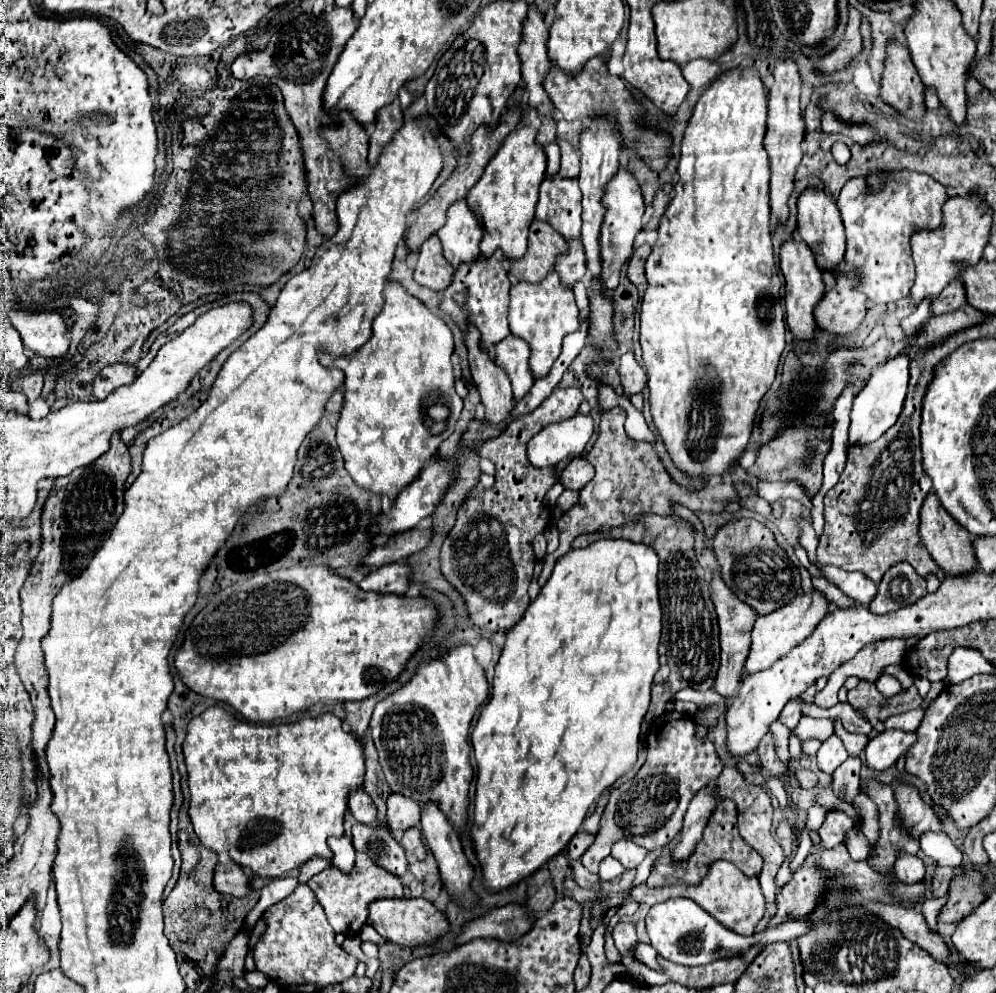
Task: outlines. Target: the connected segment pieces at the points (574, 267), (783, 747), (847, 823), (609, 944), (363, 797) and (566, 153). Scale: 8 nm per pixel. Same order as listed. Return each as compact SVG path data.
M578 239L568 241L568 251L556 259L554 269L560 273L560 279L564 281L564 285L570 285L570 287L578 281L578 277L586 273L586 255Z
M774 721L770 725L770 731L768 733L774 739L774 747L776 747L778 761L782 761L788 767L790 763L790 751L788 751L788 735L790 735L790 729L786 725L782 725L780 721Z
M830 811L824 825L818 829L824 849L832 849L844 841L846 831L854 829L854 821L844 811Z
M608 936L605 938L604 950L606 957L610 962L615 963L621 961L622 956L617 950L612 936Z
M358 789L348 795L348 809L356 817L356 821L368 825L376 823L376 807L364 789Z
M560 135L556 137L558 141L558 147L560 147L560 175L562 177L578 177L580 173L580 157L578 157L578 151L566 141L562 139Z

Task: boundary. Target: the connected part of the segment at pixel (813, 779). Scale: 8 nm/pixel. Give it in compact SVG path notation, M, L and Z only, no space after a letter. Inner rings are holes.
M798 769L794 771L798 783L806 789L815 787L818 783L818 778L809 769Z

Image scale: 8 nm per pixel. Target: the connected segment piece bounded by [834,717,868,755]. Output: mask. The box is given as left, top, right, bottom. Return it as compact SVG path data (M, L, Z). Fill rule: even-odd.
M836 717L836 723L834 723L834 735L842 739L846 751L850 755L860 755L862 749L866 747L866 741L868 737L866 735L854 735L854 733L848 733L844 727L842 727L842 721Z

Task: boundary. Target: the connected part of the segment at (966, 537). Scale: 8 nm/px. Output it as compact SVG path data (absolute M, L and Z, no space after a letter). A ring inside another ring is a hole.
M934 491L926 495L920 507L920 537L924 547L930 551L930 555L940 565L940 569L944 569L946 575L964 575L978 569L976 557L972 553L972 535L948 515L948 511L940 505L940 499L936 497Z

